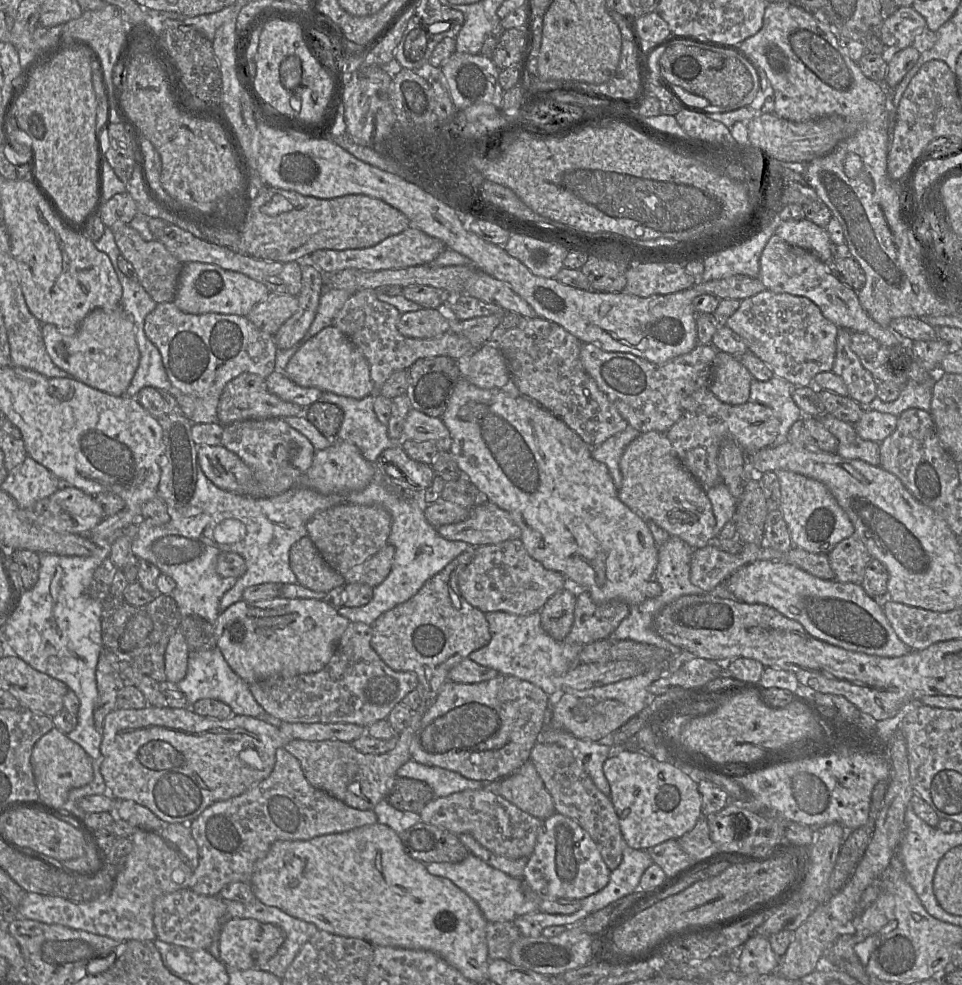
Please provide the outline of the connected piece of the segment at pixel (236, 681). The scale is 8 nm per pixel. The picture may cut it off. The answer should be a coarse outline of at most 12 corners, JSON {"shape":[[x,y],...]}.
{"shape":[[218,647],[190,652],[177,686],[190,708],[215,699],[234,715],[266,713]]}

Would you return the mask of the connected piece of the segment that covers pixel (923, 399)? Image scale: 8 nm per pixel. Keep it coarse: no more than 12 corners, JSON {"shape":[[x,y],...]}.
{"shape":[[935,376],[908,381],[893,402],[876,396],[866,409],[899,416],[930,412]]}

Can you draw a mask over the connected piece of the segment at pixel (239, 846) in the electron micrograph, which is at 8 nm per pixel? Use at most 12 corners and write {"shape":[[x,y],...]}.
{"shape":[[299,760],[190,823],[191,886],[249,883],[278,840],[378,823],[313,787]]}

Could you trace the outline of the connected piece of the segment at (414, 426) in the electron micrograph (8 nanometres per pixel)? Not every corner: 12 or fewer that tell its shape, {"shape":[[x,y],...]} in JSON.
{"shape":[[411,408],[403,439],[447,448],[450,433],[440,417]]}

